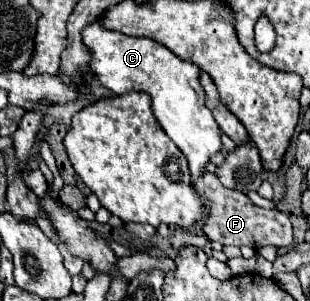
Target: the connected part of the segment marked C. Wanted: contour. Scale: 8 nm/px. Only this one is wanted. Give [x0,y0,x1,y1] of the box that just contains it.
[82,20,222,182]

